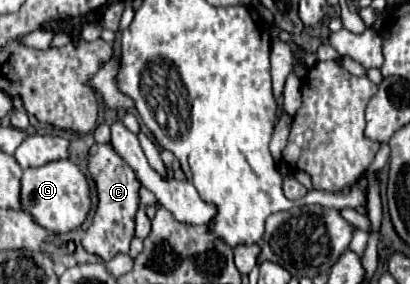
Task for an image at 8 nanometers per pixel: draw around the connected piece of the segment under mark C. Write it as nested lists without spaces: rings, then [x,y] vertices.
[[[94,144],[88,152],[88,174],[94,180],[98,206],[92,224],[84,232],[82,246],[86,252],[100,256],[104,262],[112,260],[120,252],[128,252],[130,240],[134,238],[134,222],[140,206],[140,180],[136,172],[118,156],[112,144]]]

